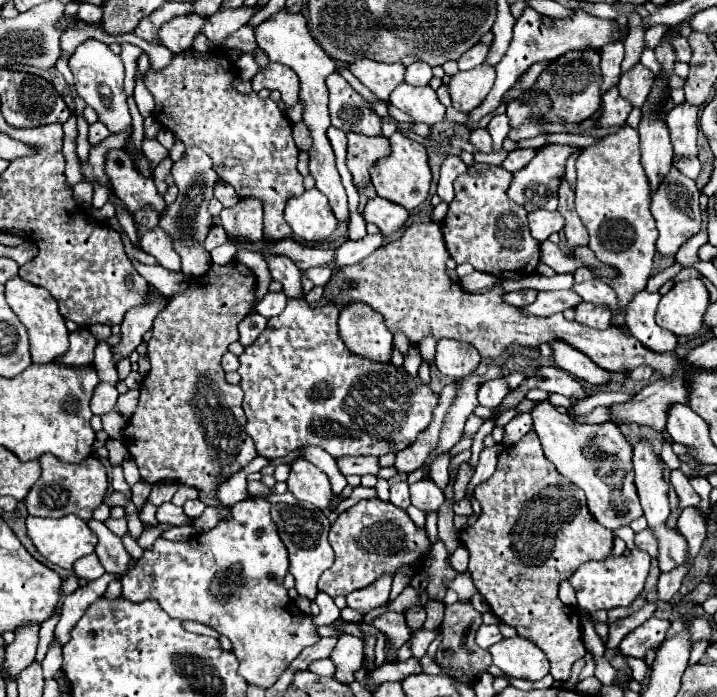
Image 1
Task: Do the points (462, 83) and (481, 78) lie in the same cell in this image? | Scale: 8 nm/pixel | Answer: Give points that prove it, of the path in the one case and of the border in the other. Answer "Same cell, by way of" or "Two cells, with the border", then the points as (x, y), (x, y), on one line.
Same cell, by way of (473, 89)

